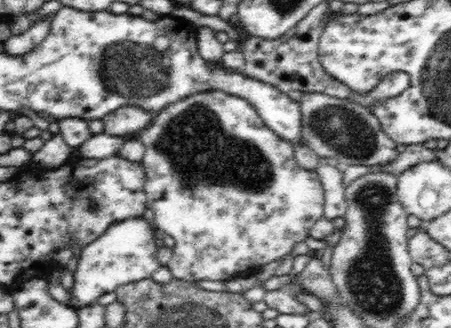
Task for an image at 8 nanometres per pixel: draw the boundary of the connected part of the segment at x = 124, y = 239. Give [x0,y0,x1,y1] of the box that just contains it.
[68,217,161,306]

